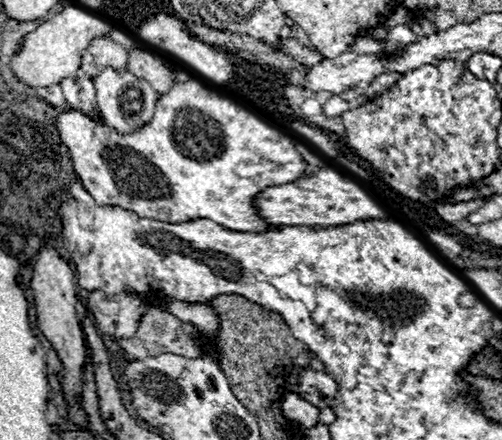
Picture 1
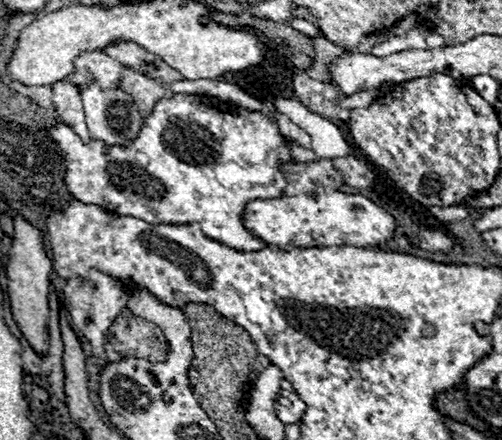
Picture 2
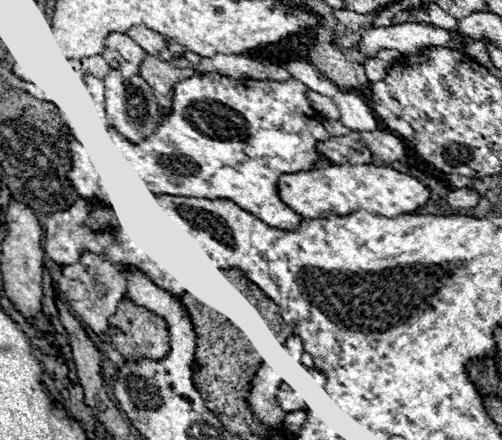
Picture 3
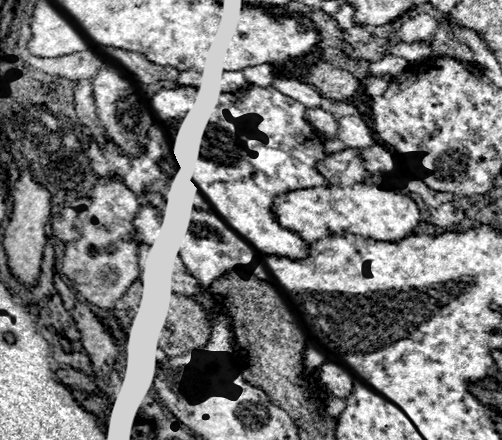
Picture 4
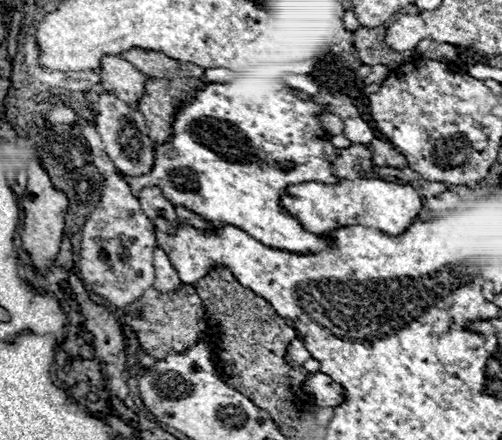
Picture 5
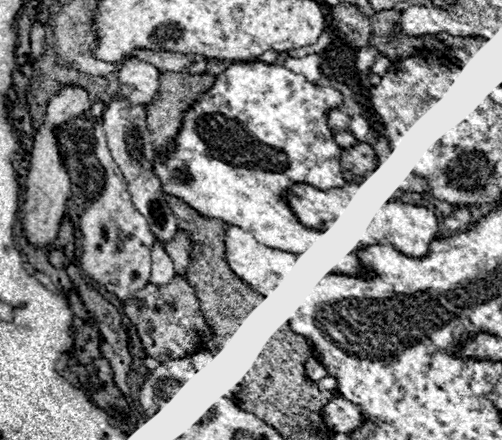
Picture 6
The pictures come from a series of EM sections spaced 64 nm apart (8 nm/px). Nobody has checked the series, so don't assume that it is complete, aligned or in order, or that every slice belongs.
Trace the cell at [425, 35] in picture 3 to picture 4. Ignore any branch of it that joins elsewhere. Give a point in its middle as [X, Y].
[412, 52]

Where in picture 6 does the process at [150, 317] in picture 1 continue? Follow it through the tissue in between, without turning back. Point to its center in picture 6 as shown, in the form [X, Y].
[169, 320]

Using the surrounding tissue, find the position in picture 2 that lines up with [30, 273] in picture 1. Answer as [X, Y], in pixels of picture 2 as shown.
[6, 261]

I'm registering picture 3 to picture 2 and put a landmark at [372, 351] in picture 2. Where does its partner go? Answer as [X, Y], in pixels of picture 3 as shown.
[395, 315]

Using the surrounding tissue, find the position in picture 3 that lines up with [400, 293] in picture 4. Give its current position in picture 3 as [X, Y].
[412, 267]

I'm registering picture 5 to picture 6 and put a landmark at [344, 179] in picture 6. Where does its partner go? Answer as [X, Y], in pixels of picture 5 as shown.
[350, 181]

